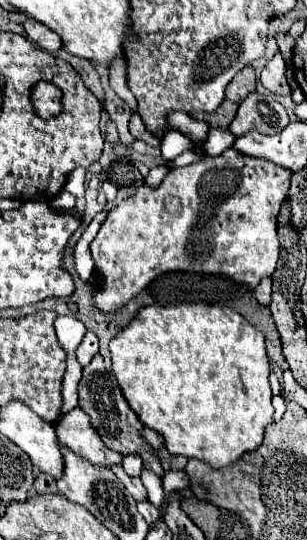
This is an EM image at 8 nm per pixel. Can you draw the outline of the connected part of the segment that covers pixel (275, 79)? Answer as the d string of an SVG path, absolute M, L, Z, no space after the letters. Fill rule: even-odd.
M277 52L261 72L261 84L277 94L289 94L289 84L285 80L285 60L281 52Z

